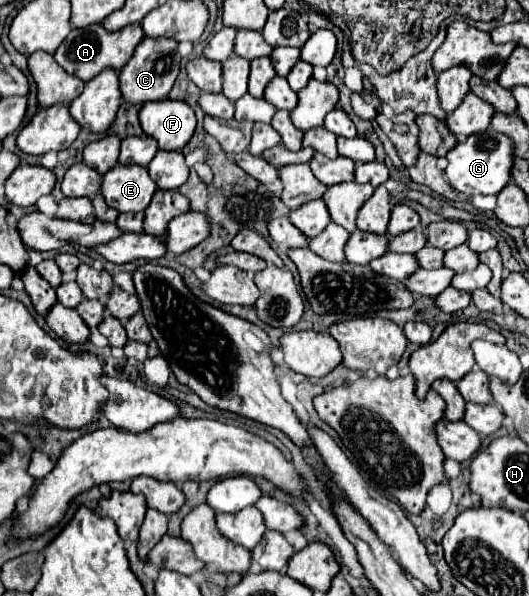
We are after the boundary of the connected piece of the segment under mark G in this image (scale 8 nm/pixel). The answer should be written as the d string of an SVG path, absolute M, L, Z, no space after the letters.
M489 127L487 131L469 135L467 141L457 143L457 147L453 147L447 153L447 159L449 159L449 165L445 169L445 175L449 177L449 183L453 189L461 191L467 197L473 197L477 193L497 195L511 181L509 171L513 167L513 139Z

